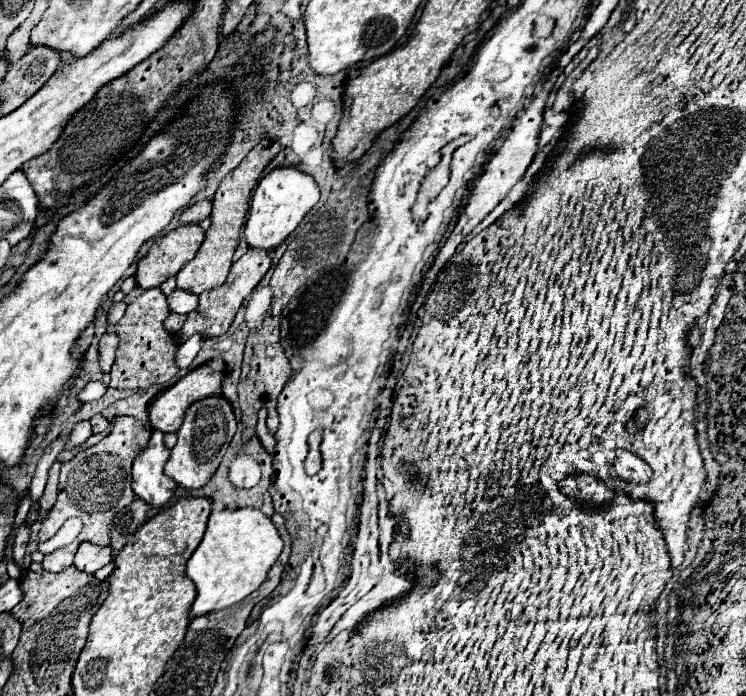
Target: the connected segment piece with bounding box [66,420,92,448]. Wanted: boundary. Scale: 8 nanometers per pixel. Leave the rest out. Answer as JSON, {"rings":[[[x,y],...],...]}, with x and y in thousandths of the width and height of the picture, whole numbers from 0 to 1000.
{"rings":[[[118,603],[105,606],[105,609],[99,612],[99,618],[97,618],[97,624],[94,624],[94,638],[91,638],[88,644],[97,644],[97,641],[107,641],[107,638],[113,638],[113,635],[118,632],[121,624],[123,624],[123,618],[121,618],[121,606],[118,606]]]}

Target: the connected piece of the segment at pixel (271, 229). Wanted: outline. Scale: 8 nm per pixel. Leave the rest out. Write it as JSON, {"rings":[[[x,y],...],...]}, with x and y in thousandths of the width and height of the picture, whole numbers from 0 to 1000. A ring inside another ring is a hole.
{"rings":[[[370,241],[362,250],[357,250],[346,264],[335,293],[335,307],[327,330],[332,353],[357,362],[373,356],[399,328],[405,313],[424,296],[426,284],[429,273],[421,256],[402,247],[399,241]]]}

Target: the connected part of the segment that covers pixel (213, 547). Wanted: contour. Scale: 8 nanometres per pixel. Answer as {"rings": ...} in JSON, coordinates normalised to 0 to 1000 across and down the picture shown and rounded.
{"rings":[[[340,730],[284,733],[276,767],[252,805],[249,825],[263,839],[265,856],[257,868],[257,885],[282,882],[306,874],[335,856],[354,833],[378,793],[378,773],[367,750]]]}

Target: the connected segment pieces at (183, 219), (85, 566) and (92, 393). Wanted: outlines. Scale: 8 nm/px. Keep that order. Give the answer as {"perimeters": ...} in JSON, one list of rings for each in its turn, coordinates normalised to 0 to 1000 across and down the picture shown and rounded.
{"perimeters":[[[[265,287],[260,293],[255,293],[244,310],[241,310],[241,322],[265,322],[268,316],[279,313],[282,310],[282,302],[284,302],[284,287]]],[[[113,779],[105,787],[102,802],[99,802],[99,813],[118,822],[118,825],[126,825],[129,819],[134,819],[137,813],[142,813],[147,807],[150,807],[150,787],[147,784],[123,784],[118,779]]],[[[118,549],[107,563],[105,563],[105,575],[107,578],[123,578],[123,575],[131,575],[142,566],[142,555],[137,549]]]]}

